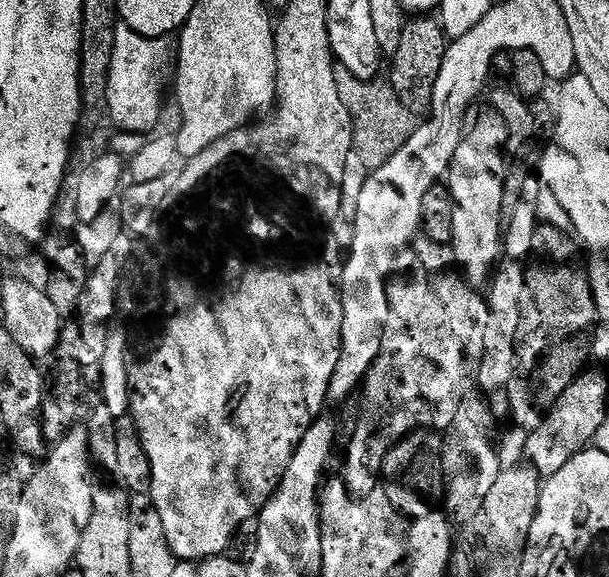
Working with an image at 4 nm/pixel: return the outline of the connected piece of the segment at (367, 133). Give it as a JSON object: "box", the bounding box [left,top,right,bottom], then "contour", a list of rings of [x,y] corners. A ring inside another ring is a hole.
{"box":[335,67,413,170],"contour":[[[342,67],[336,68],[335,78],[337,91],[341,91],[341,103],[345,103],[351,116],[355,140],[353,152],[359,156],[361,163],[367,165],[368,170],[379,169],[409,139],[413,128],[413,114],[405,107],[405,103],[401,103],[390,80],[366,81]]]}

